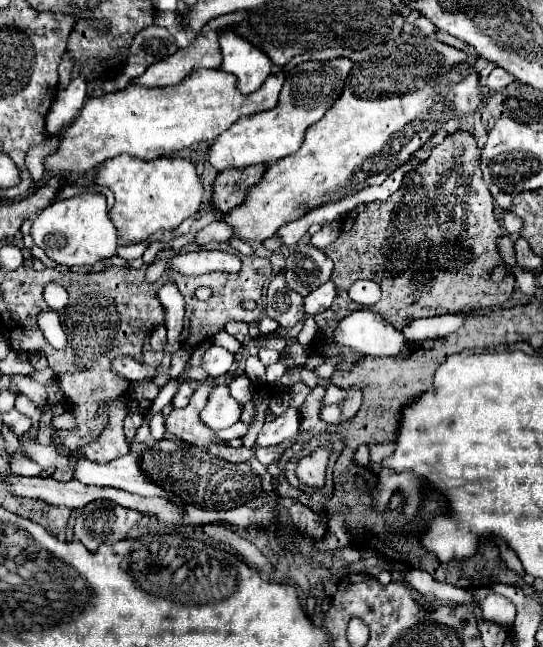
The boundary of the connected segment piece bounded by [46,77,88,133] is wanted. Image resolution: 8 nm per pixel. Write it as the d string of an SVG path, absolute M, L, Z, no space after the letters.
M76 77L66 89L60 89L50 113L46 115L48 133L60 133L74 121L74 117L78 115L78 111L86 101L86 87L88 87L86 79Z

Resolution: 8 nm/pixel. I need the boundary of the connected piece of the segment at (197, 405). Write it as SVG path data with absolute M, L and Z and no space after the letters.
M213 384L199 386L186 407L174 409L168 415L168 419L166 419L166 433L168 435L174 435L176 439L188 441L194 445L208 445L212 441L222 443L214 435L214 431L210 431L210 427L202 425L202 421L198 419L198 413L200 413L200 409L205 407L208 395L213 387Z

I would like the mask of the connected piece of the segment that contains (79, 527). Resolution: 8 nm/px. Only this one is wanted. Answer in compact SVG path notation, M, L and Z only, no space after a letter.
M92 501L76 519L74 535L90 551L94 551L100 543L110 545L114 541L126 539L126 533L136 525L140 517L140 511L122 507L114 501Z

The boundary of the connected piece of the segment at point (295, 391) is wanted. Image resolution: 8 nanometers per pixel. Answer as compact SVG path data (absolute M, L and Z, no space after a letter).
M302 381L296 383L296 385L292 385L292 387L290 387L290 397L292 397L292 399L290 399L290 405L292 405L292 407L300 407L300 405L306 401L306 397L310 395L310 391L312 391L312 389L310 389L306 383L302 383Z

